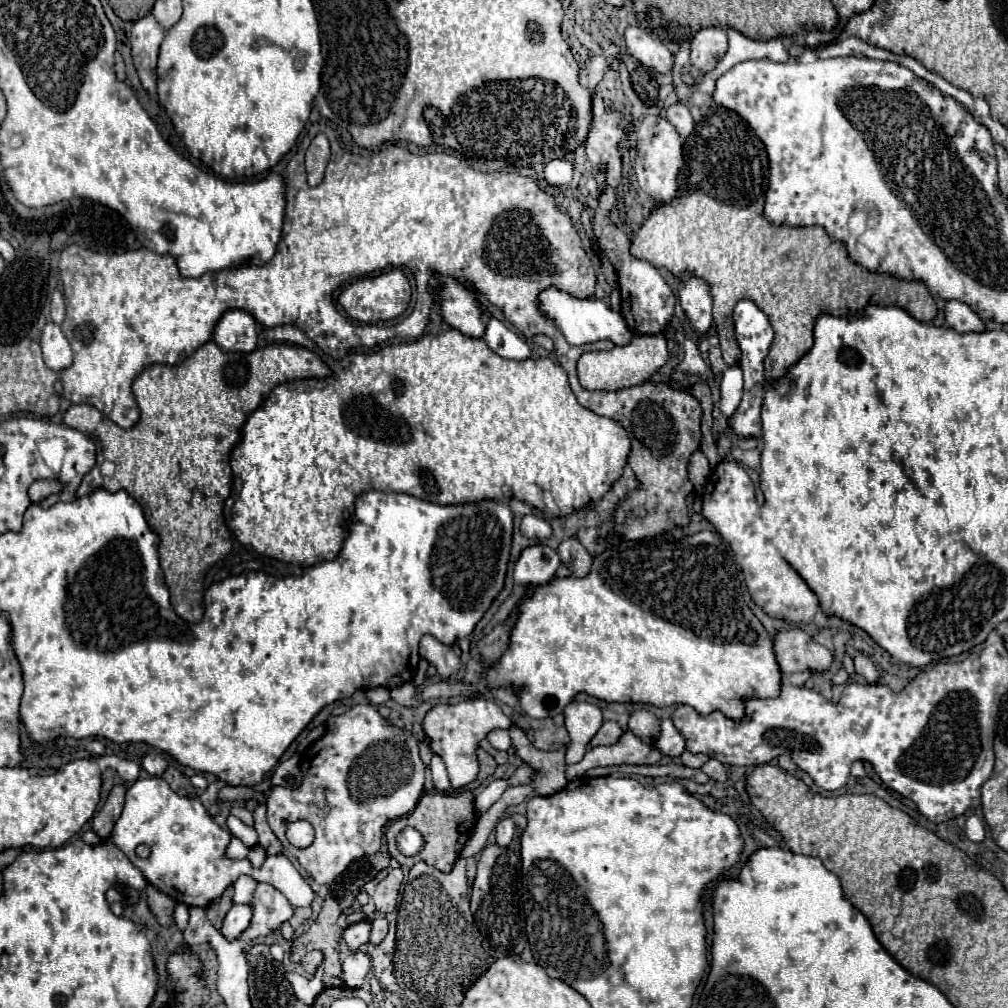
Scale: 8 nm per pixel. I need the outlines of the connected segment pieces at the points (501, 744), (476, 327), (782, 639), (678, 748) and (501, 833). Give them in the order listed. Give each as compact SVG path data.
M496 729L496 731L490 731L488 733L488 741L494 749L500 749L500 751L508 751L510 749L510 735L508 731L502 731L502 729Z
M444 279L444 287L440 289L440 307L448 325L474 339L484 337L490 311L476 299L472 291L464 289L456 281Z
M798 627L778 633L778 637L774 639L774 649L784 675L804 669L828 671L834 661L832 651L816 643L808 633Z
M666 719L662 723L662 735L658 737L654 749L658 749L666 757L678 757L678 755L682 755L684 741L682 741L682 735L674 729L674 725L672 725L670 719Z
M504 817L496 825L496 843L506 847L512 841L512 837L514 837L514 821L510 817Z

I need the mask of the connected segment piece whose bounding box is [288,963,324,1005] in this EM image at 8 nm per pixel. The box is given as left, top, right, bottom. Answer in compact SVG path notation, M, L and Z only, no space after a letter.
M323 963L318 966L313 979L308 979L308 977L302 977L302 975L298 975L298 973L288 971L288 981L290 981L292 989L294 989L294 995L296 995L304 1005L312 1005L312 1003L316 1001L316 997L320 995L320 991L324 989L322 979L320 979L323 972Z

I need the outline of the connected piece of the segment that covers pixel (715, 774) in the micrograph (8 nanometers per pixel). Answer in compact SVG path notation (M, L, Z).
M708 759L700 769L714 781L726 781L726 777L728 777L726 767L718 759Z

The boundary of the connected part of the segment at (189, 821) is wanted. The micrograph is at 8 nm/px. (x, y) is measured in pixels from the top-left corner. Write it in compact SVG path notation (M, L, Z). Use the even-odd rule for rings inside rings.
M146 777L138 779L126 791L126 803L120 819L114 823L110 841L132 861L136 869L140 869L150 885L188 907L206 909L218 901L222 893L238 881L240 875L248 875L256 883L270 883L286 895L292 907L308 907L312 903L314 891L288 857L268 855L262 867L256 869L248 859L240 861L226 855L230 837L232 835L224 827L216 825L198 799L178 795L162 777ZM140 843L150 847L148 859L136 857L134 849Z

